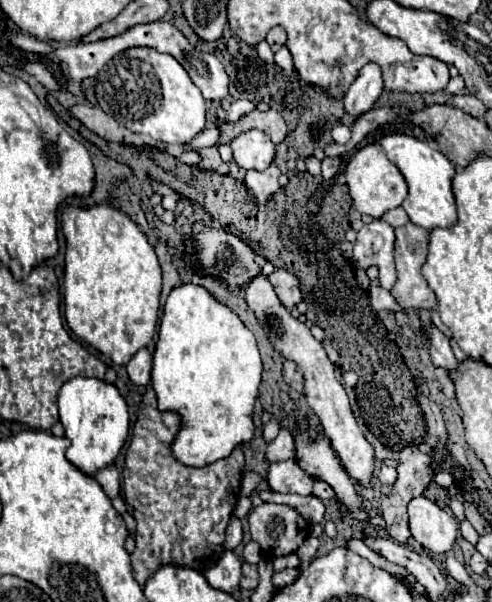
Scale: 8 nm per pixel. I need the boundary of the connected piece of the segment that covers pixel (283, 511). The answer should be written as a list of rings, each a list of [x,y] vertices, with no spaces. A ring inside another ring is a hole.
[[[261,503],[249,511],[249,533],[265,557],[297,551],[307,539],[307,521],[289,505]]]

